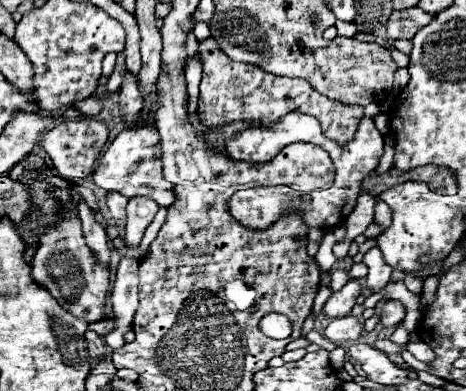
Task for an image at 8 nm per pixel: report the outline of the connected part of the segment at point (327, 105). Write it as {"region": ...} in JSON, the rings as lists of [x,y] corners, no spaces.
{"region":[[[213,38],[201,42],[199,50],[203,60],[203,80],[197,114],[205,126],[219,126],[235,120],[247,120],[265,126],[287,112],[303,112],[315,116],[323,126],[323,134],[339,144],[345,144],[355,136],[359,120],[363,118],[363,106],[345,106],[341,102],[333,102],[315,92],[303,78],[281,78],[267,74],[257,66],[233,62],[219,50]]]}

